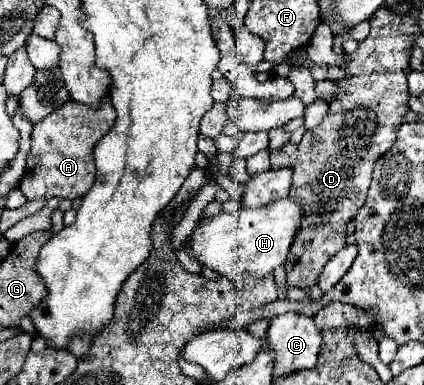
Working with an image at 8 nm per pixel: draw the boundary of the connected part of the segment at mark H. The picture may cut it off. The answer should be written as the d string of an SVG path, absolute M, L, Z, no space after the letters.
M286 196L254 210L242 208L230 214L220 212L214 218L200 220L196 230L186 240L186 246L200 264L216 270L222 276L240 280L240 276L250 272L256 278L264 278L286 262L286 254L300 230L300 222L302 206L292 196Z

